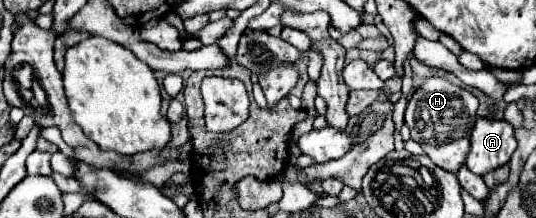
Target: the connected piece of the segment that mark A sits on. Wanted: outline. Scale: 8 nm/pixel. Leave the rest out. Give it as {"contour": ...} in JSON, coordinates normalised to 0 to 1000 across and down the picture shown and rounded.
{"contour":[[[890,541],[879,606],[879,688],[871,706],[871,761],[879,789],[901,807],[905,789],[950,743],[965,679],[961,596],[942,550]]]}

